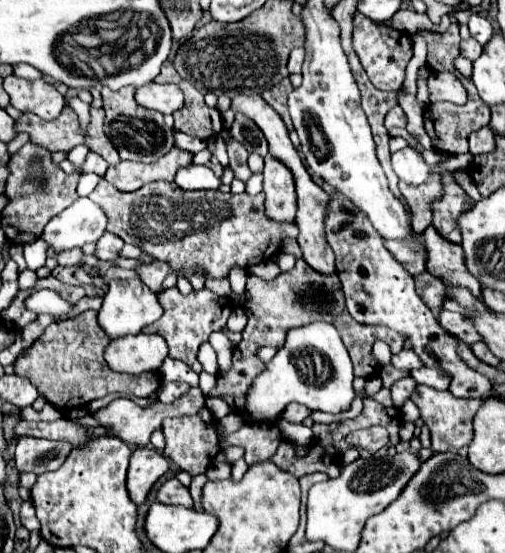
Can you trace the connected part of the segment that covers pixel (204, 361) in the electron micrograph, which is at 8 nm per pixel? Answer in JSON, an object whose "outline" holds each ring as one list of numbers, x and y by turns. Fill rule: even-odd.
{"outline":[[204,342,198,350,198,360,204,368,204,372,212,374,212,376,218,376,218,362,216,362,216,352,214,348,210,346,210,342]]}

